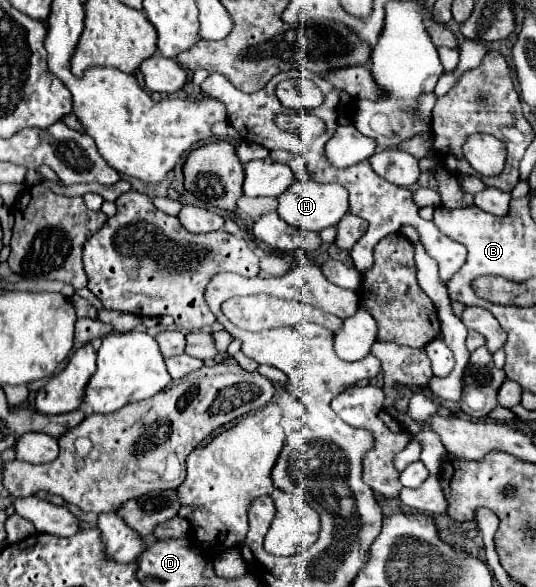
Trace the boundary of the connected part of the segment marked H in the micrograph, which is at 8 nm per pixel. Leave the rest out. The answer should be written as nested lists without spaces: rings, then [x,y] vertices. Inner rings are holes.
[[[295,181],[281,197],[277,197],[279,217],[303,231],[321,231],[333,227],[347,213],[347,191],[335,183],[315,183],[315,181]]]

